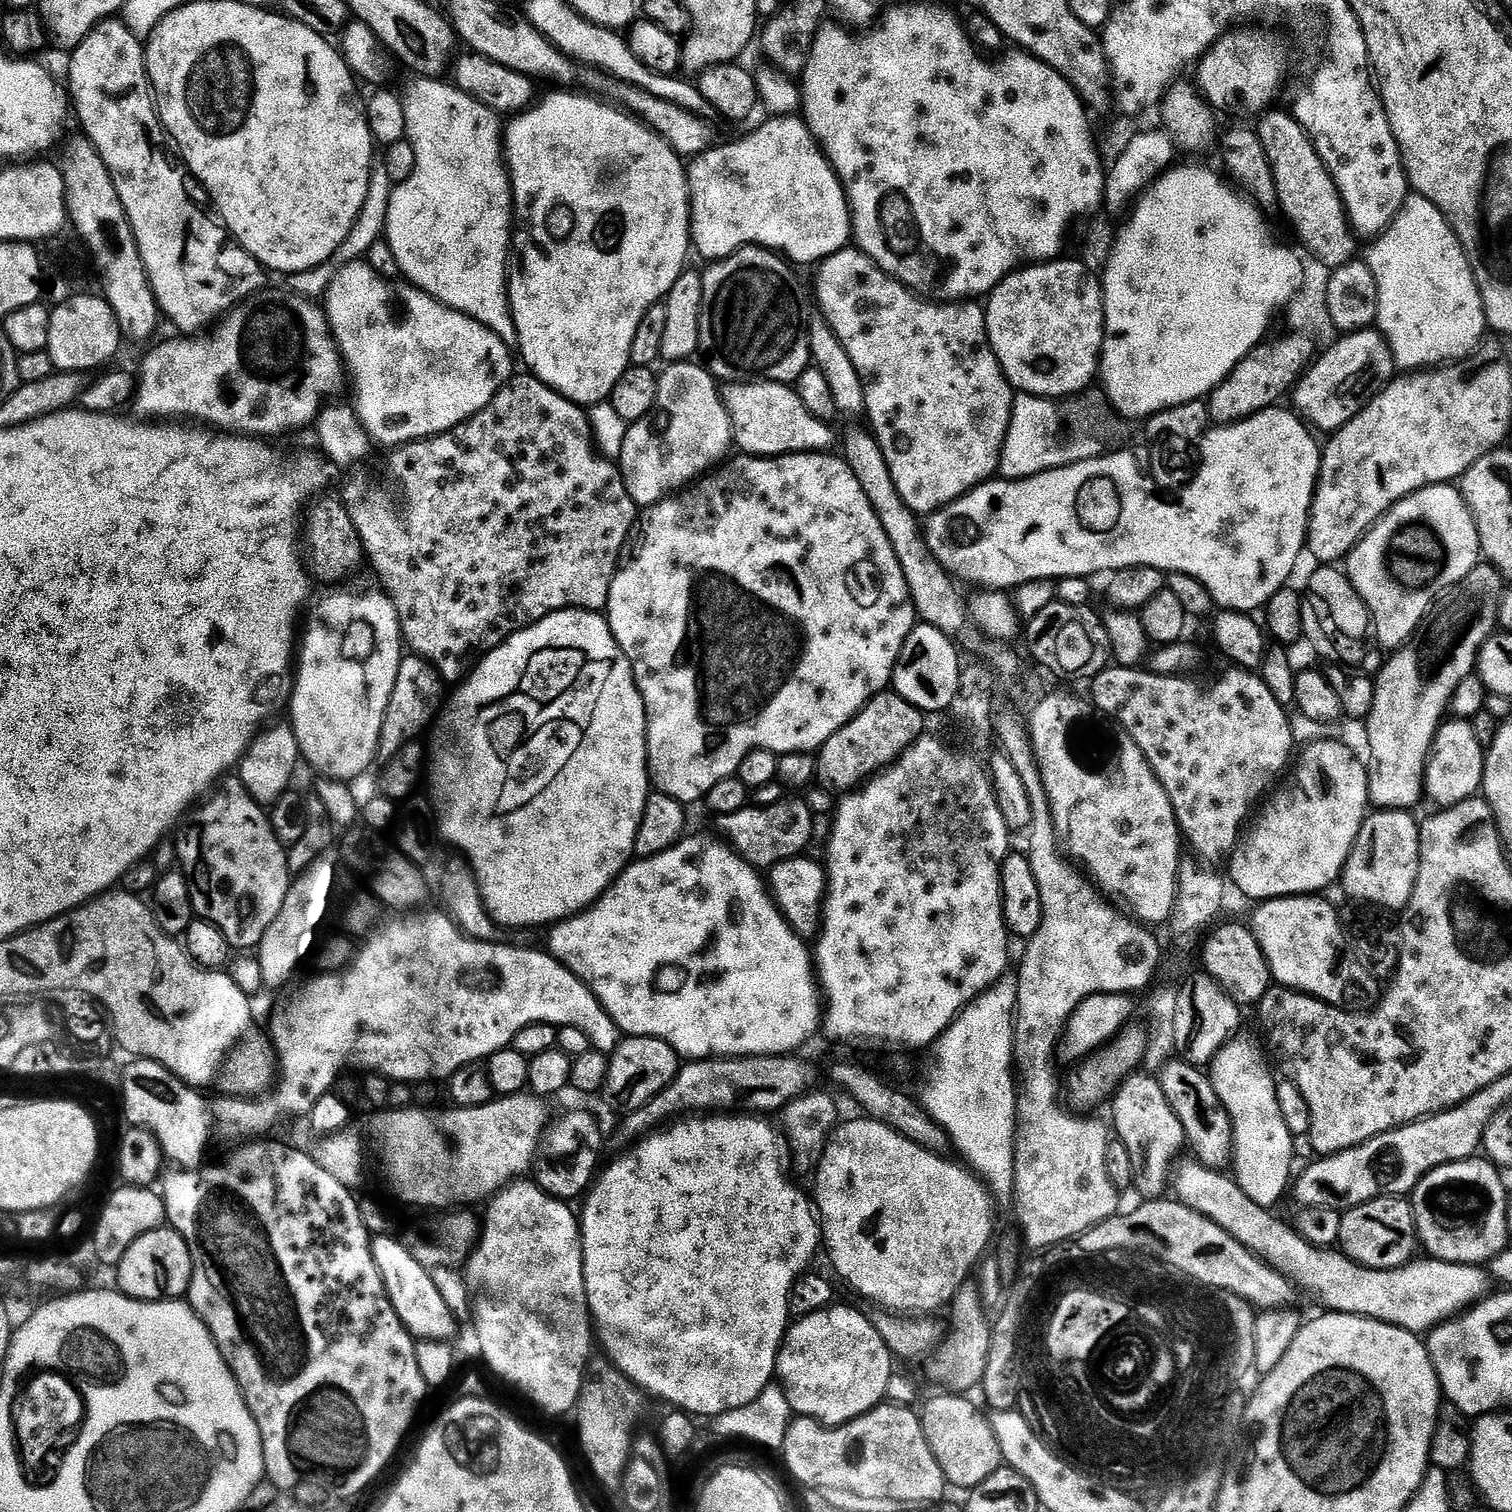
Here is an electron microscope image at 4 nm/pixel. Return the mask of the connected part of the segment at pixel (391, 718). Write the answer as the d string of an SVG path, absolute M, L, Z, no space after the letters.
M415 654L405 655L401 659L398 678L394 682L390 702L382 718L380 745L376 747L376 755L381 761L392 760L394 754L398 754L398 750L402 750L404 744L413 743L419 737L416 736L419 732L426 731L428 727L429 731L433 727L446 700L444 688L446 689L445 681L440 679L440 673L429 660L424 660Z

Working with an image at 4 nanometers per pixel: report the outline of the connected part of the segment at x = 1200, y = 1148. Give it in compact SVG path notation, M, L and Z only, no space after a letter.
M1173 1058L1164 1065L1164 1069L1158 1074L1158 1079L1174 1114L1178 1114L1178 1122L1182 1122L1184 1139L1187 1147L1192 1148L1191 1155L1207 1168L1217 1170L1227 1169L1234 1156L1232 1143L1232 1119L1222 1106L1218 1094L1214 1090L1211 1079L1204 1076L1199 1067L1189 1064L1183 1059Z

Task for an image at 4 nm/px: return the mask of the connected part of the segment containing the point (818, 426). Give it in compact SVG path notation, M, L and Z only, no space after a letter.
M757 379L756 384L732 384L723 389L724 405L732 419L734 444L741 453L750 456L767 458L770 456L789 456L792 452L828 452L832 444L832 432L825 421L814 418L806 406L802 406L802 398L798 398L795 387L776 384L772 380Z

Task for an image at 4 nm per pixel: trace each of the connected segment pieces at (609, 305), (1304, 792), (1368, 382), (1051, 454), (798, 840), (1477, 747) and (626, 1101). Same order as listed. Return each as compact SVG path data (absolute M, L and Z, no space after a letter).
M572 90L552 92L544 101L533 103L527 110L519 113L512 125L507 125L502 136L502 148L506 153L506 167L512 181L512 194L518 209L518 224L524 229L517 231L514 244L520 247L520 257L514 264L520 267L520 280L509 279L508 302L512 305L512 317L516 323L515 343L520 344L520 352L528 363L527 371L543 384L548 384L568 400L581 406L600 404L609 399L622 374L630 367L630 346L634 343L634 334L638 322L655 304L661 303L668 292L678 282L686 270L688 248L692 244L692 193L688 190L688 173L685 161L662 139L654 129L643 120L627 111L619 112L612 104L603 104L595 100L595 95L579 96Z
M1336 740L1310 745L1300 756L1292 792L1271 797L1272 805L1231 857L1237 890L1263 902L1281 896L1320 894L1335 880L1337 883L1348 867L1348 857L1370 808L1369 775L1369 769L1364 769L1363 762L1346 745Z
M1364 328L1361 332L1341 335L1339 339L1333 348L1325 352L1323 349L1317 355L1290 396L1290 400L1296 403L1295 411L1313 429L1321 428L1325 434L1337 432L1350 423L1382 389L1392 383L1398 372L1396 359L1379 330Z
M1017 395L1012 401L1012 417L1004 439L1004 449L1000 451L999 475L1006 480L1023 480L1025 476L1036 476L1040 472L1049 472L1055 468L1067 468L1069 464L1077 464L1083 460L1092 460L1095 456L1105 455L1106 449L1112 446L1107 444L1114 443L1123 434L1125 421L1109 407L1105 397L1100 396L1092 396L1081 404L1064 402L1061 403L1064 405L1059 408L1056 405L1059 403L1052 398Z
M785 798L769 808L749 806L738 814L721 816L715 822L717 830L725 836L721 837L736 849L747 864L757 870L768 870L773 864L792 860L805 851L804 847L812 840L812 821L813 812L803 799Z
M1452 718L1441 723L1432 742L1432 754L1428 757L1428 770L1424 773L1424 794L1433 800L1437 809L1453 808L1464 800L1471 800L1481 791L1484 782L1484 758L1486 748L1479 744L1475 730L1467 720Z
M628 1036L621 1039L620 1045L617 1046L615 1052L611 1053L603 1095L608 1096L609 1106L617 1108L620 1114L633 1112L646 1106L646 1102L653 1100L662 1090L666 1090L666 1086L670 1086L670 1082L674 1082L674 1078L679 1074L681 1067L681 1057L664 1040L659 1040L653 1036Z

